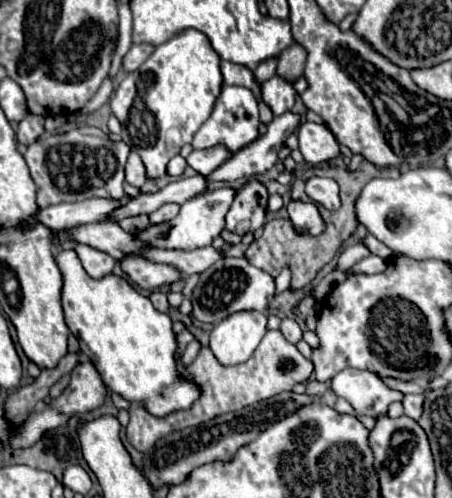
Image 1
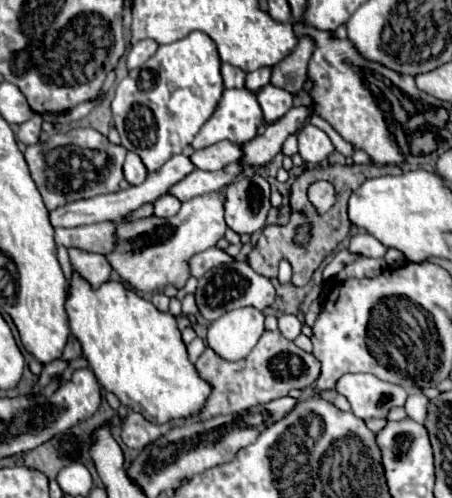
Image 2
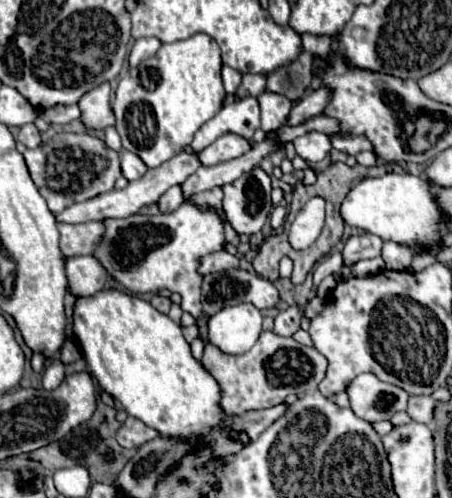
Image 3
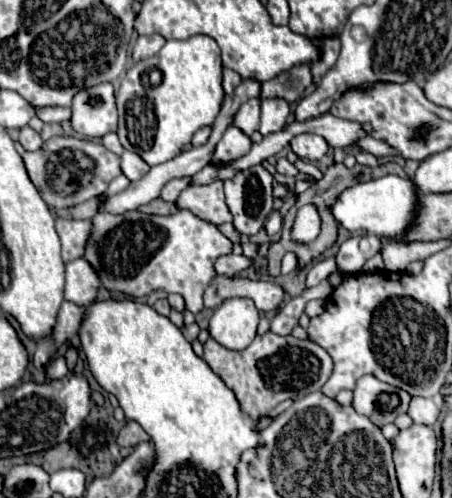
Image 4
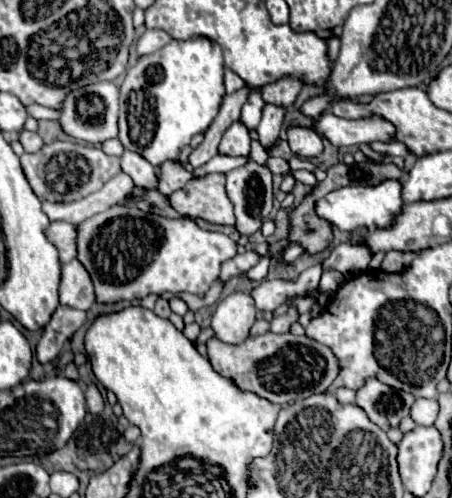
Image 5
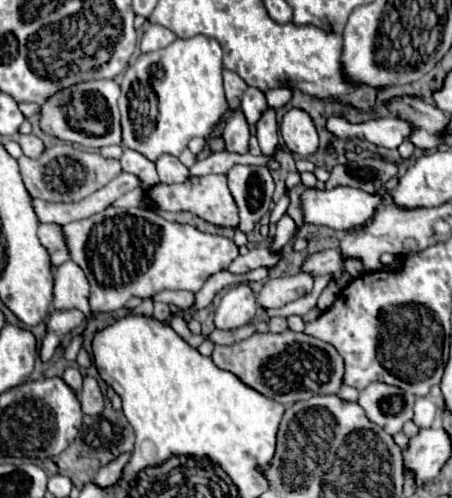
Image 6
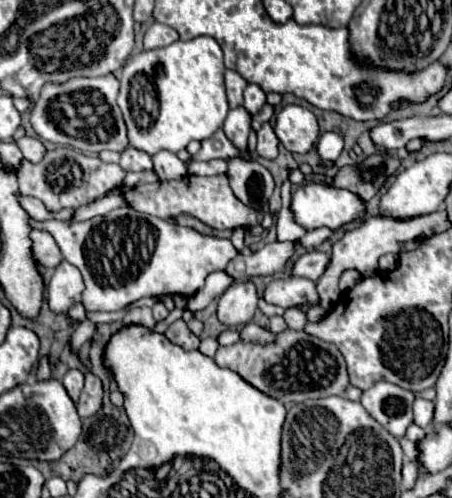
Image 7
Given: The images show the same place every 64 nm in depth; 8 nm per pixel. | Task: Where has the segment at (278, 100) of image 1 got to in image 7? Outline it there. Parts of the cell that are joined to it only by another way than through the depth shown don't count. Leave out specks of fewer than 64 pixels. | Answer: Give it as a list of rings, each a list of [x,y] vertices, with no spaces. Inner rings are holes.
[[[266,122],[260,130],[258,130],[258,144],[256,144],[256,154],[268,160],[274,160],[278,156],[278,138],[272,132],[270,122]]]

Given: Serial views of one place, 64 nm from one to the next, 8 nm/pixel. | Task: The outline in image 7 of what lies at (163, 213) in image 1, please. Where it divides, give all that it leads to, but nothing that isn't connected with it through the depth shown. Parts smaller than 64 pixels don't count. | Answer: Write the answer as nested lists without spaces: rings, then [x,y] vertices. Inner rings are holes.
[[[168,150],[156,152],[156,156],[152,156],[152,162],[154,162],[154,170],[162,182],[164,180],[180,180],[182,176],[186,176],[186,164]]]

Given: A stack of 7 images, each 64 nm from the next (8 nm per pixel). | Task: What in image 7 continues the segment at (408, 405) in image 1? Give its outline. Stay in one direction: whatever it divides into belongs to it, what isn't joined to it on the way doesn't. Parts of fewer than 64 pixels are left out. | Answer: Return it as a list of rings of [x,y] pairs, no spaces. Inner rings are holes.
[[[416,398],[414,400],[414,424],[418,424],[420,428],[428,428],[434,416],[434,402],[424,400],[424,398]]]

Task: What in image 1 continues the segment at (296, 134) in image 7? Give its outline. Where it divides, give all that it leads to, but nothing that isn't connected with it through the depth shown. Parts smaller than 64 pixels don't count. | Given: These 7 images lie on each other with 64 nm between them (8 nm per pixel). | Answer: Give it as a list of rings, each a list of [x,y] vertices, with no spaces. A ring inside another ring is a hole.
[[[304,122],[298,128],[298,140],[300,140],[300,152],[304,160],[310,164],[320,164],[340,154],[340,144],[336,142],[334,134],[322,124]]]

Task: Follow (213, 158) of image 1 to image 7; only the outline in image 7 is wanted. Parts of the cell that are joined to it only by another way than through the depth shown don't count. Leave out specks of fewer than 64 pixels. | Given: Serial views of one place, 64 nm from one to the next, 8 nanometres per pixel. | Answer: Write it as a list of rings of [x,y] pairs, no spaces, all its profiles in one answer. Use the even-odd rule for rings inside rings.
[[[244,106],[230,110],[228,118],[224,122],[226,136],[240,150],[246,150],[246,142],[248,142],[248,134],[250,134],[250,122],[252,122],[252,116]]]

